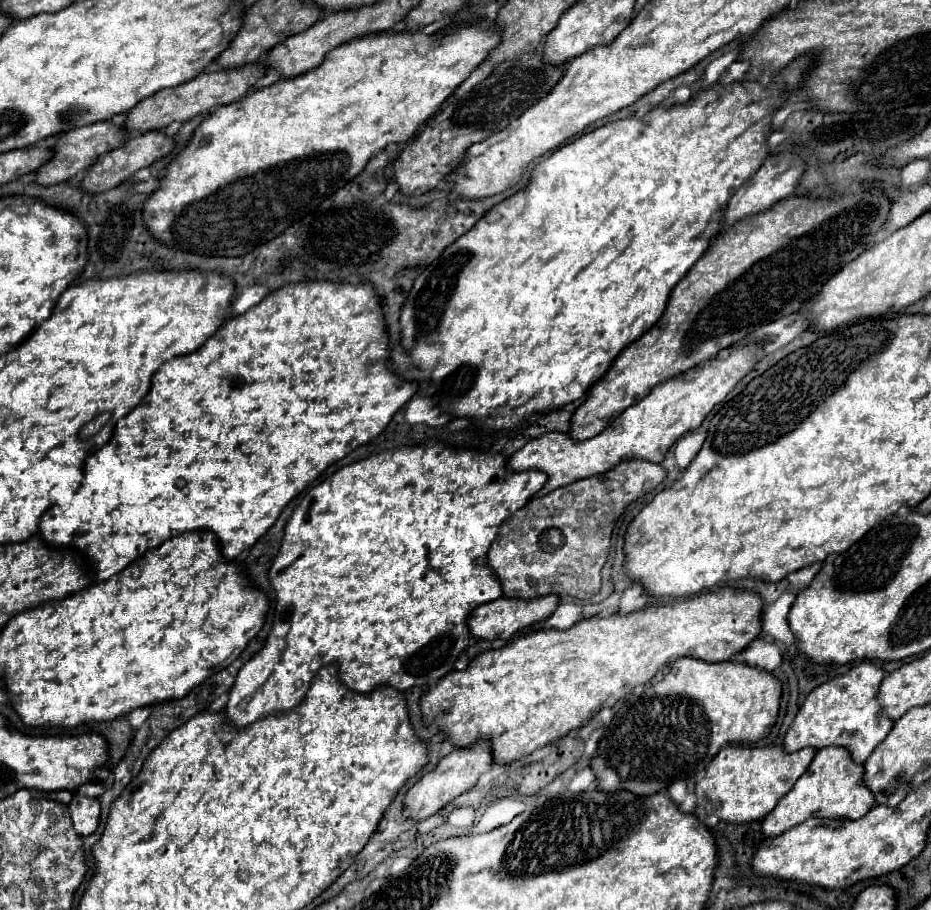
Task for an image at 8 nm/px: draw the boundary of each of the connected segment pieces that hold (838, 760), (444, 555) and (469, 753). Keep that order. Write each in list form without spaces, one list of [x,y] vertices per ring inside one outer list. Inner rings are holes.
[[[821,748],[805,776],[801,776],[791,792],[779,800],[775,810],[763,818],[763,834],[765,838],[779,836],[807,818],[861,818],[871,806],[875,806],[875,798],[863,780],[863,764],[857,764],[847,748]]]
[[[427,440],[423,446],[401,446],[397,450],[385,450],[369,458],[363,458],[359,462],[353,462],[349,466],[343,466],[333,476],[329,476],[327,480],[311,488],[301,500],[301,504],[295,508],[285,528],[285,538],[283,538],[279,556],[275,558],[269,570],[269,580],[277,592],[275,624],[267,638],[267,644],[237,674],[235,686],[229,694],[229,702],[225,708],[229,722],[243,728],[245,724],[253,724],[269,714],[295,708],[305,698],[307,688],[311,686],[311,678],[327,662],[339,662],[339,674],[341,674],[343,684],[355,692],[371,692],[373,688],[381,684],[389,684],[397,690],[407,690],[413,686],[439,682],[445,674],[453,670],[455,660],[471,642],[471,632],[467,626],[467,616],[471,614],[471,610],[503,596],[501,582],[497,580],[497,576],[487,564],[487,552],[499,532],[501,522],[513,512],[517,512],[519,508],[523,508],[529,502],[529,498],[535,496],[543,488],[545,482],[547,482],[547,474],[541,470],[523,470],[523,472],[509,470],[507,458],[503,454],[477,452],[471,448],[465,448],[465,450],[459,448],[455,452],[453,446],[445,442]]]
[[[479,740],[465,748],[455,748],[451,754],[439,760],[435,770],[425,774],[417,784],[409,788],[405,796],[405,814],[413,820],[423,820],[437,814],[445,804],[453,802],[459,794],[471,790],[477,784],[479,776],[491,768],[493,768],[493,754],[491,754],[491,744],[487,740]]]

